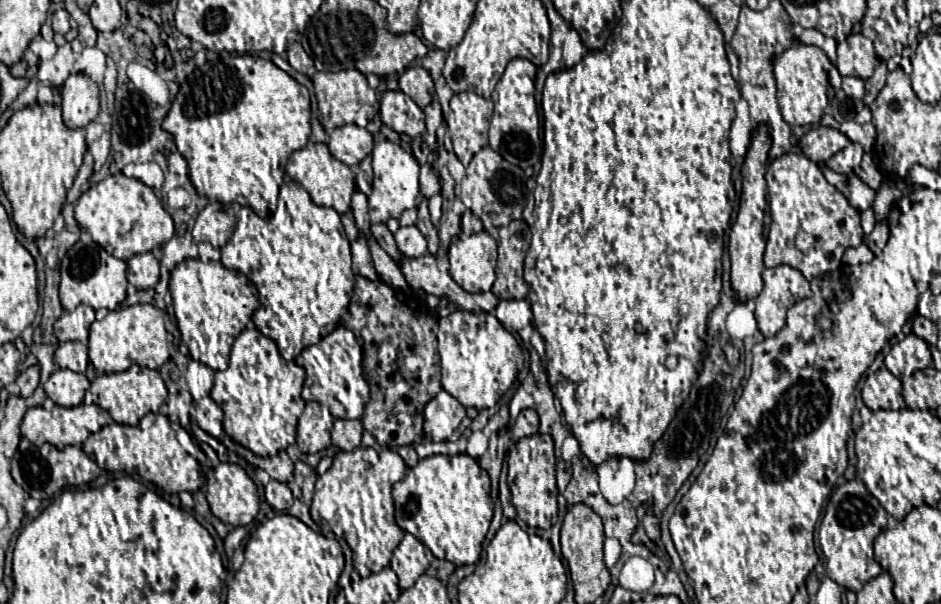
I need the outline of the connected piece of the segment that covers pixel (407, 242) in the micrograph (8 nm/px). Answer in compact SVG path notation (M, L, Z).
M415 225L399 227L395 233L395 241L399 251L407 257L421 257L427 253L427 239Z

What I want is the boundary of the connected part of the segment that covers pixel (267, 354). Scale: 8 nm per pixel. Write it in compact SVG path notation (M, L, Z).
M245 329L231 347L231 359L229 367L225 371L215 373L215 385L211 389L213 401L223 409L223 429L225 433L237 441L239 445L247 447L255 455L271 457L273 453L279 453L295 443L295 429L297 421L303 413L305 401L301 397L301 387L305 381L305 369L301 369L293 361L285 361L275 345L273 339L265 337L259 329Z

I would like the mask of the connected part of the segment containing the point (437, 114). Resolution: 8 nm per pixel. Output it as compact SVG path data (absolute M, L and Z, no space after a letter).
M433 99L433 101L431 101L431 105L423 111L425 114L425 123L427 123L427 131L429 131L429 135L435 135L437 127L439 127L439 125L441 125L441 121L443 121L439 101L437 101L437 99Z

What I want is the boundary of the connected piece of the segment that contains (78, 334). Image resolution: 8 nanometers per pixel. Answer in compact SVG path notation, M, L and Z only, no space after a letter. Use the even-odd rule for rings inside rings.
M79 305L75 311L65 311L55 321L55 335L59 341L81 341L87 345L89 327L95 321L95 311L87 305Z

